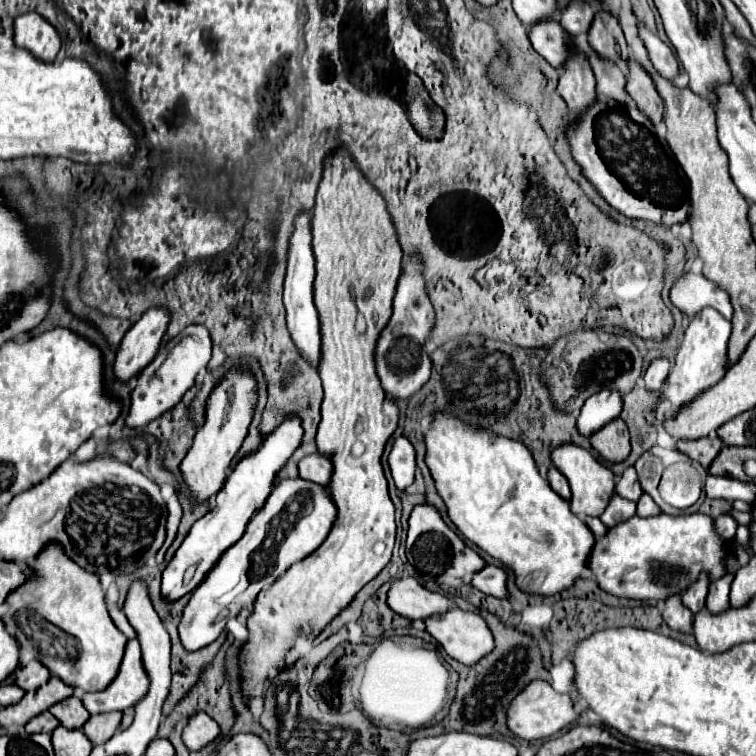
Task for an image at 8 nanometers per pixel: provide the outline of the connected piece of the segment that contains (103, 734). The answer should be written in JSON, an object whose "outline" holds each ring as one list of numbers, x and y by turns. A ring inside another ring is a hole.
{"outline":[[107,712,107,714,95,714,83,724,83,734,93,742,93,744,103,744,107,742,115,730,121,724,121,712]]}

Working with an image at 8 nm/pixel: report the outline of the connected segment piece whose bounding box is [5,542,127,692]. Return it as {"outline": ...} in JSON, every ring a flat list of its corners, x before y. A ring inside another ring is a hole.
{"outline":[[49,542,33,558,33,564,29,564,29,568,33,570,33,576,21,588,10,593,5,603,15,612,21,608,29,608,27,610,29,616,25,616,25,618,31,618,31,620,25,620,23,630,27,632,27,636,33,640,33,644,37,648,37,660,43,666,47,666,47,670,53,676,59,676,63,682,77,688,79,692,81,690,97,692,97,690,107,688,119,672,119,664,121,664,121,658,125,652,127,638,123,638,123,634,117,630,117,626,109,618,109,612,103,602,103,588,99,584,99,578,95,574,83,570,79,564,71,562,71,558,67,558,67,554,63,554,63,548,55,546,55,542]]}

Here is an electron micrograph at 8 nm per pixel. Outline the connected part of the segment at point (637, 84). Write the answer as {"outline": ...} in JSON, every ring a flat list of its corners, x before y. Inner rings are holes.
{"outline":[[629,62,629,76,627,76,627,92,637,102,641,114,645,114,653,124,663,120,663,100,655,90,651,76,637,64]]}

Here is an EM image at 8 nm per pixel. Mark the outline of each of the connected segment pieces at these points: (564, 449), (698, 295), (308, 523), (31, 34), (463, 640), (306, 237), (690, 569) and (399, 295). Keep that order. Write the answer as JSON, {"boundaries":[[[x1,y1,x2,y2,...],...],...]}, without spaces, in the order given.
{"boundaries":[[[575,444,557,446,551,452,551,460,553,460,553,466,569,480,569,486,571,486,571,500,569,500,571,512,575,512,579,518,599,516,605,510,605,506,609,502,609,496,615,492,613,472,605,464,601,464,597,458,593,458,591,452,587,452,581,446,575,446]],[[685,272,683,276,679,276,669,290,669,298,671,304,687,318,693,318,695,314,699,314,699,310,707,306,719,310,727,320,731,320,733,316,733,306,727,292,723,292,703,274,695,276,693,272]],[[303,478,281,480,279,486,271,490,261,512,247,524,243,538,221,556,215,570,191,594,177,628,181,646,185,650,201,650,217,640,225,630,227,620,239,614,229,612,231,606,253,602,257,594,265,586,271,586,271,582,275,582,289,566,317,550,327,538,335,522,335,514,337,508,327,494,327,488]],[[27,12,15,18,13,42,15,46,25,48,27,52,35,54,43,62,53,62,61,48,57,30,47,20,43,20,37,12]],[[451,608,445,614,435,614,431,618,425,618,425,632,431,634,441,646,443,650,455,658,461,664,475,664,479,662,485,654,489,654,493,650,493,636,491,630,487,628,485,620,477,614,477,612,467,612,461,608]],[[301,214,295,220,295,232,291,236,289,246,289,266,285,276,285,310,287,310,287,326,291,338,299,352,317,368,319,366,319,350,321,350,321,336,319,336,319,314,313,304,313,280,315,280,315,258,311,250,311,216]],[[699,512,681,514,681,516,659,514,653,518,633,516,627,522,619,522,619,526,611,526,603,538,595,540,595,546,591,548,586,569,582,574,591,574,591,578,599,584,599,588,613,596,633,598,633,600,665,600,669,594,677,594,689,588,689,584,697,580,701,570,707,570,711,580,721,578,727,572,721,564,725,554,727,554,727,542,715,534,713,518,705,514]],[[409,260,407,266,403,268,403,274,399,278,399,286,393,298,391,322,383,328,383,334,379,336,379,346,375,346,375,370,379,372,383,392,395,402,407,400,431,376,431,360,427,352,423,350,423,344,433,328,435,312,427,298,421,270,423,270,421,262,413,262,413,260]]]}

